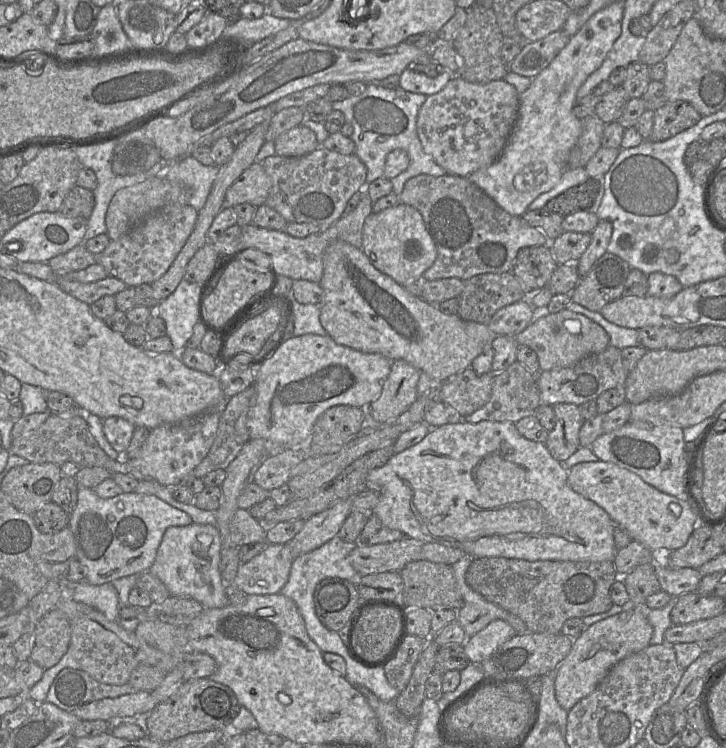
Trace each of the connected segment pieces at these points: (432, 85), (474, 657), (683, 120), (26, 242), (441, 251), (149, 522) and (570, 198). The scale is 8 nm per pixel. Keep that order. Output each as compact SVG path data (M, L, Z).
M434 63L438 75L429 77L424 73L413 71L410 67L399 75L399 88L407 92L426 96L436 94L451 80L452 74L438 63Z
M494 619L484 629L467 637L463 644L464 652L470 663L481 663L516 634L515 629L507 622Z
M667 100L654 111L654 122L650 141L665 141L694 126L702 118L700 113L683 100Z
M39 212L14 225L2 238L4 254L19 263L48 263L50 259L64 254L79 245L85 235L88 220L70 218L58 212Z
M447 173L439 177L425 174L415 176L405 183L399 196L399 203L411 206L419 211L435 245L436 260L424 272L422 279L425 281L449 278L466 281L480 274L511 272L520 249L546 246L550 243L543 232L528 225L521 216L513 216L507 213L467 177Z
M78 483L77 505L69 515L67 527L72 531L75 539L76 558L83 567L85 581L91 585L102 585L124 576L148 571L154 563L166 529L192 523L194 523L192 518L186 512L154 495L133 492L122 493L112 498L101 498L93 489Z
M603 177L587 178L549 200L544 208L563 217L582 211L595 213L603 194Z

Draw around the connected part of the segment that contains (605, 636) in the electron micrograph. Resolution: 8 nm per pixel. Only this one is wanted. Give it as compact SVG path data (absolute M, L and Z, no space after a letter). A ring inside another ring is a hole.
M629 604L622 612L585 627L573 640L569 654L556 669L555 697L564 710L570 711L578 701L592 693L615 664L650 645L653 627L643 606Z

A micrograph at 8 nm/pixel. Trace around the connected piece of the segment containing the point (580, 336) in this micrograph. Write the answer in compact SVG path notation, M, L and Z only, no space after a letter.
M567 309L552 314L545 313L544 311L541 314L537 313L531 324L521 333L508 337L514 337L519 346L527 346L537 354L541 371L569 367L588 355L604 351L610 345L609 336L600 325L581 314Z

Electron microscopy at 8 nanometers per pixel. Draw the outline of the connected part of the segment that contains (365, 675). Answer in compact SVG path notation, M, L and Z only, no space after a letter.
M355 659L346 661L345 678L350 684L367 688L382 701L395 701L399 691L387 681L383 667L372 668Z

